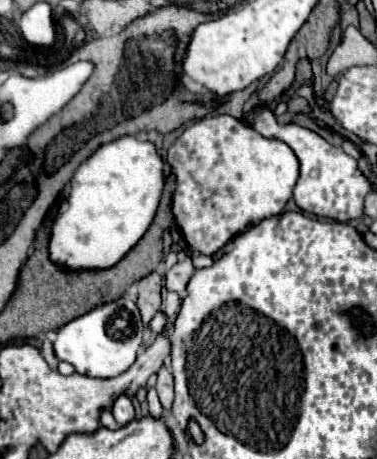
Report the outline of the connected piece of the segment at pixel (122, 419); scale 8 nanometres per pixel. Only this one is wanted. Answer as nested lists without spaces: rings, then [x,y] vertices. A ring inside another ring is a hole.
[[[125,394],[117,396],[117,398],[113,400],[111,414],[115,416],[117,424],[127,424],[129,420],[133,420],[133,418],[135,418],[135,408],[133,408],[133,404],[131,404],[131,398],[125,396]]]

